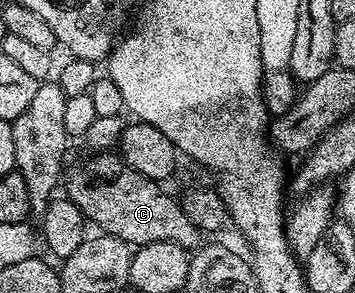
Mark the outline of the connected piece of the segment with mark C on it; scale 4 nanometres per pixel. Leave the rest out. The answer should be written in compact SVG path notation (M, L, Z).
M111 152L89 156L80 173L69 172L66 177L66 196L84 212L85 218L97 225L100 233L120 237L127 245L139 247L155 241L178 243L183 249L195 251L202 244L201 230L197 229L174 196L163 193L157 182L146 175L138 175L119 156Z

